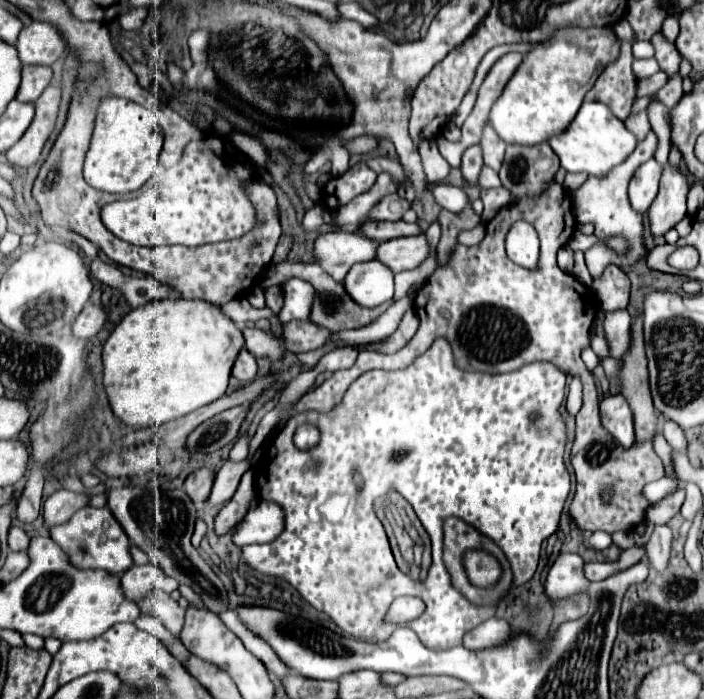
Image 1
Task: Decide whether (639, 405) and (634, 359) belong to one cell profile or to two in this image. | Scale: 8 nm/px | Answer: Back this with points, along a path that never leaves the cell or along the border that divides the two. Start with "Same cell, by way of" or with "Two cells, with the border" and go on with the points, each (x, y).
Same cell, by way of (634, 382)

